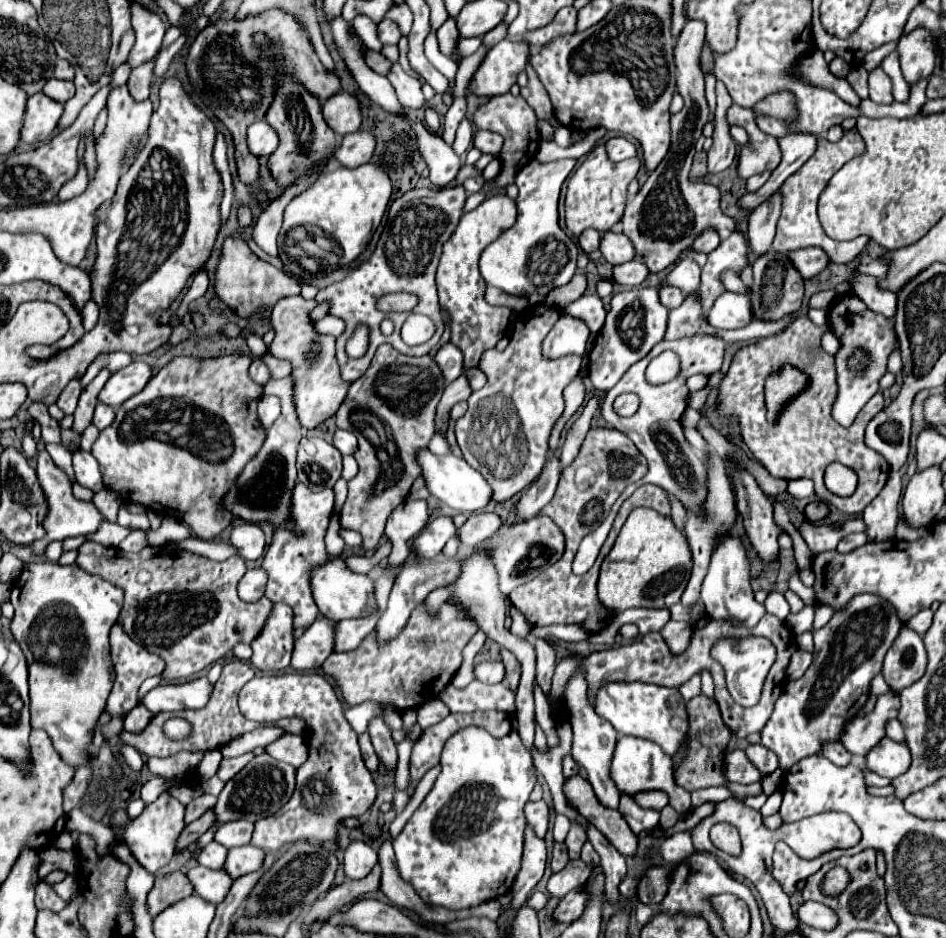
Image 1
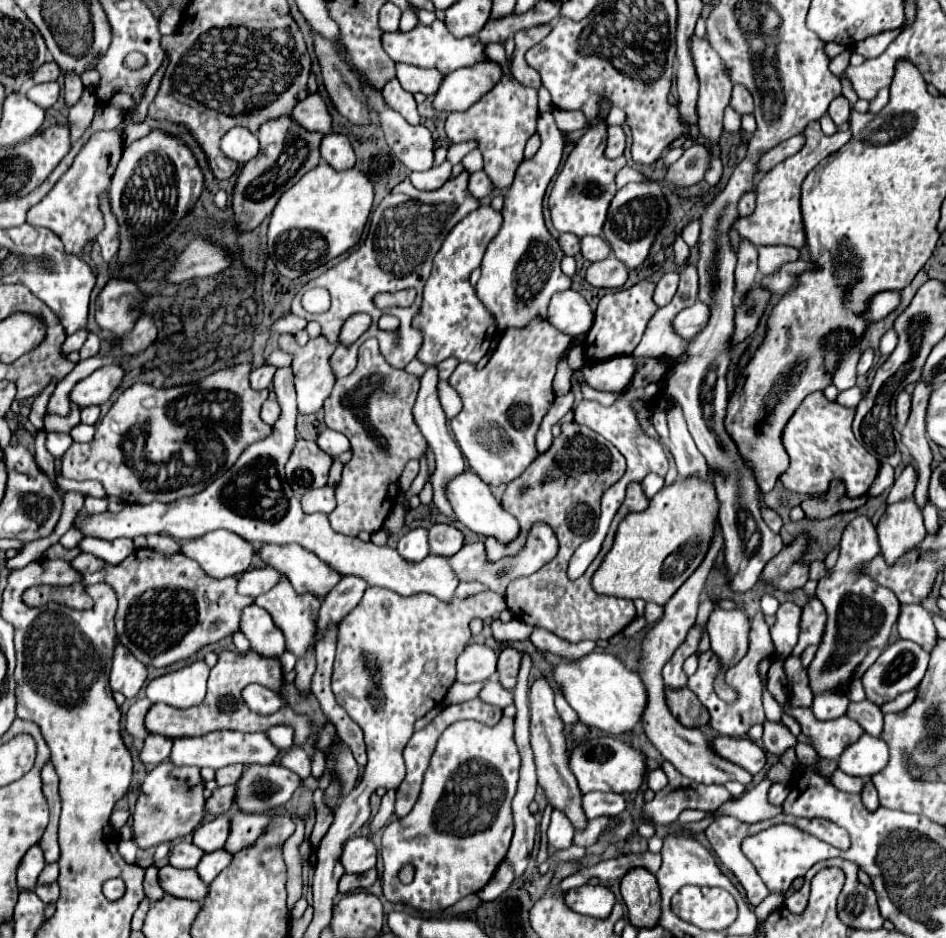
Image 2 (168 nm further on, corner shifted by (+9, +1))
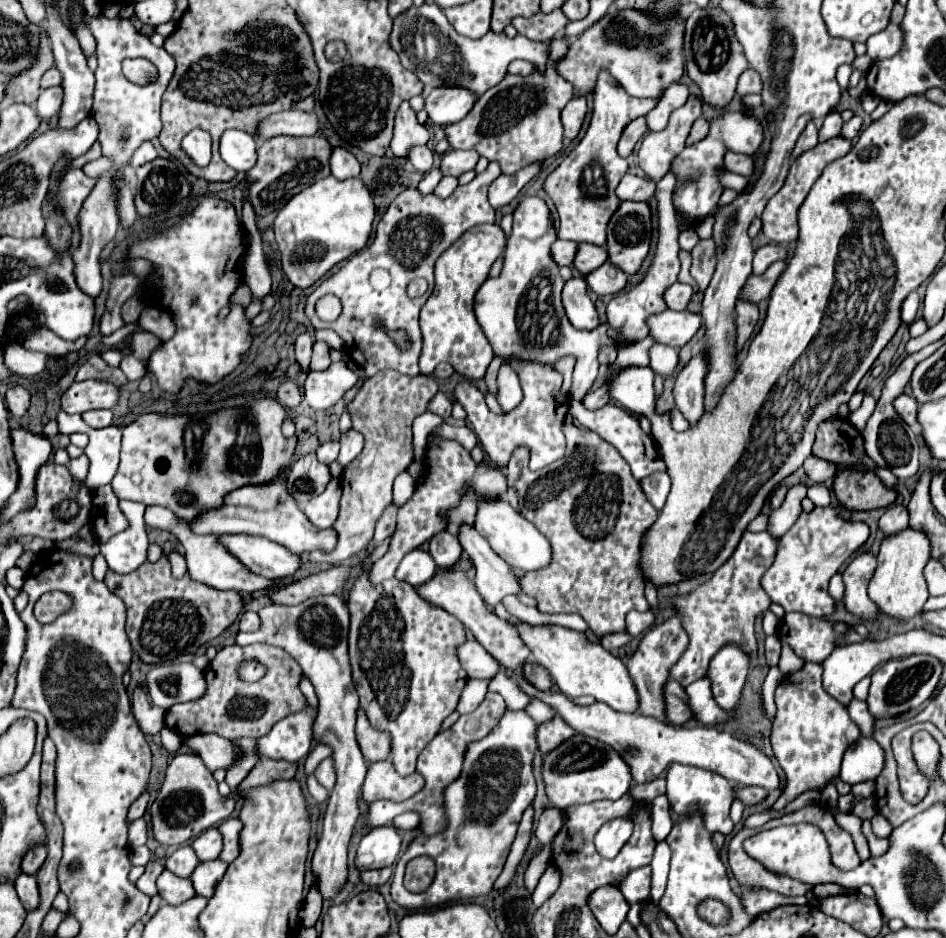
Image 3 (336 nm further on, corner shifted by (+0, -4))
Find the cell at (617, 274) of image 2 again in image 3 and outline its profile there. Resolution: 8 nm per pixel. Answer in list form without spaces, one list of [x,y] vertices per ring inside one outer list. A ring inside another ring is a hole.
[[[605,262],[601,268],[587,274],[585,280],[589,288],[599,296],[619,294],[627,286],[627,274],[621,268],[615,268],[615,264],[611,262]]]

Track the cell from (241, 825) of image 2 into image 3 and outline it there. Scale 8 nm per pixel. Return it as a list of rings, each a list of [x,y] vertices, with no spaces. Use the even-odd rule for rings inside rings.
[[[227,818],[219,824],[219,830],[223,834],[223,852],[221,860],[231,862],[235,856],[239,856],[239,832],[241,832],[241,820],[239,818]]]

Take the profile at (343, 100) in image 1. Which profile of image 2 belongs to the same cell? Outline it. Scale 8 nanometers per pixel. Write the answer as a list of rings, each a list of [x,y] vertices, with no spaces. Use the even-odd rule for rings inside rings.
[[[318,93],[308,95],[290,111],[290,117],[304,129],[308,131],[318,131],[318,133],[330,133],[332,131],[332,117],[326,109],[326,103]]]

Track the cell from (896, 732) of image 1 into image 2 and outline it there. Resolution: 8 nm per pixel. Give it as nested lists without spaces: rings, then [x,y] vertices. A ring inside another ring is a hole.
[[[864,699],[864,701],[860,701],[860,703],[850,703],[846,715],[848,715],[850,719],[854,719],[856,723],[860,723],[860,727],[862,727],[866,733],[870,733],[870,735],[874,735],[874,737],[880,737],[884,721],[882,721],[882,711],[880,711],[878,705],[870,703],[868,699]]]

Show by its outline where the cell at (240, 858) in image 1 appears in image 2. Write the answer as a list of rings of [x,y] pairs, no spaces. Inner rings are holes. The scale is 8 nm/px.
[[[218,849],[218,851],[214,851],[214,853],[206,853],[206,855],[200,859],[196,871],[198,871],[198,875],[200,875],[200,879],[202,879],[204,883],[212,883],[212,881],[218,877],[218,873],[220,873],[224,867],[230,865],[230,859],[232,859],[232,853],[228,853],[226,849]]]

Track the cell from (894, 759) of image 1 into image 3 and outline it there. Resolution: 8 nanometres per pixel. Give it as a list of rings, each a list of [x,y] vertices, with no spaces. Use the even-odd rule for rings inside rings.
[[[861,736],[855,744],[847,748],[839,778],[843,782],[849,782],[851,786],[865,780],[875,780],[883,770],[883,764],[885,764],[883,748],[879,748],[879,744],[873,738]]]

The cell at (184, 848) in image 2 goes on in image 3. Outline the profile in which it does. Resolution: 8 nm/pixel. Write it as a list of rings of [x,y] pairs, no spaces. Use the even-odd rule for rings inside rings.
[[[179,846],[165,858],[165,868],[181,878],[189,878],[191,872],[197,868],[197,864],[199,858],[195,856],[195,850],[191,846]]]

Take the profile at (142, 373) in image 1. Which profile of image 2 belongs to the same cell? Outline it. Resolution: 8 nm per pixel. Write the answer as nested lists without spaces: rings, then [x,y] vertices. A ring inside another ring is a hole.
[[[106,365],[94,371],[90,377],[78,381],[70,391],[70,401],[78,407],[102,405],[110,399],[124,377],[124,369],[118,365]]]

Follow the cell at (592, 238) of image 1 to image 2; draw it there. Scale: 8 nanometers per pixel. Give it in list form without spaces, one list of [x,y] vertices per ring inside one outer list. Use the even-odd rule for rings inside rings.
[[[562,233],[558,237],[558,243],[560,243],[564,255],[578,255],[580,253],[580,239],[572,233]]]

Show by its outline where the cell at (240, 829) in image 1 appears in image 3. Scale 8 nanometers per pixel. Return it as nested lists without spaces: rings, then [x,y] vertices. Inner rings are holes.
[[[209,828],[207,832],[199,834],[191,846],[195,854],[199,856],[199,860],[215,860],[219,858],[219,852],[223,850],[223,836],[219,828]]]

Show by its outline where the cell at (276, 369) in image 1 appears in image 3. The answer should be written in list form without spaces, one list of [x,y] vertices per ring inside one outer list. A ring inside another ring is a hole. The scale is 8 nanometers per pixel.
[[[315,342],[313,346],[313,358],[311,358],[311,370],[325,370],[329,360],[329,344],[325,342]]]

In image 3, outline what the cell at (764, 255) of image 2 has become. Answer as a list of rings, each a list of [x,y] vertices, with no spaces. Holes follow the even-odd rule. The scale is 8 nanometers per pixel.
[[[767,244],[755,252],[753,274],[763,274],[773,262],[785,260],[785,258],[787,258],[787,250],[781,244]]]

